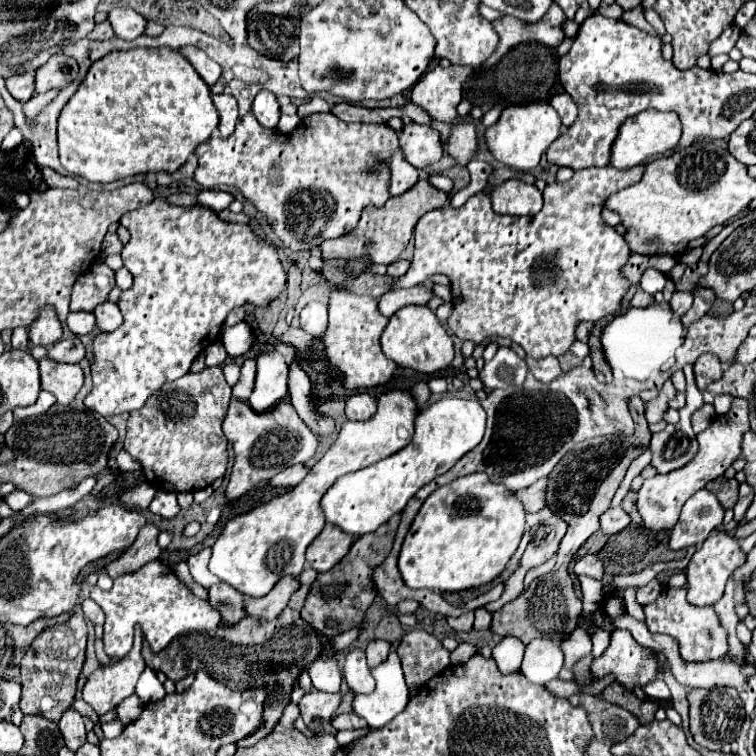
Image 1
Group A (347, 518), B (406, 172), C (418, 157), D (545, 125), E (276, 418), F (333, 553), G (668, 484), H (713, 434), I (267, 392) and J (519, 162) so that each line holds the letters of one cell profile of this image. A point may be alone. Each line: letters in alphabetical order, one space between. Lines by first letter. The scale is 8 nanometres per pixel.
A
B
C
D J
E
F
G H
I

